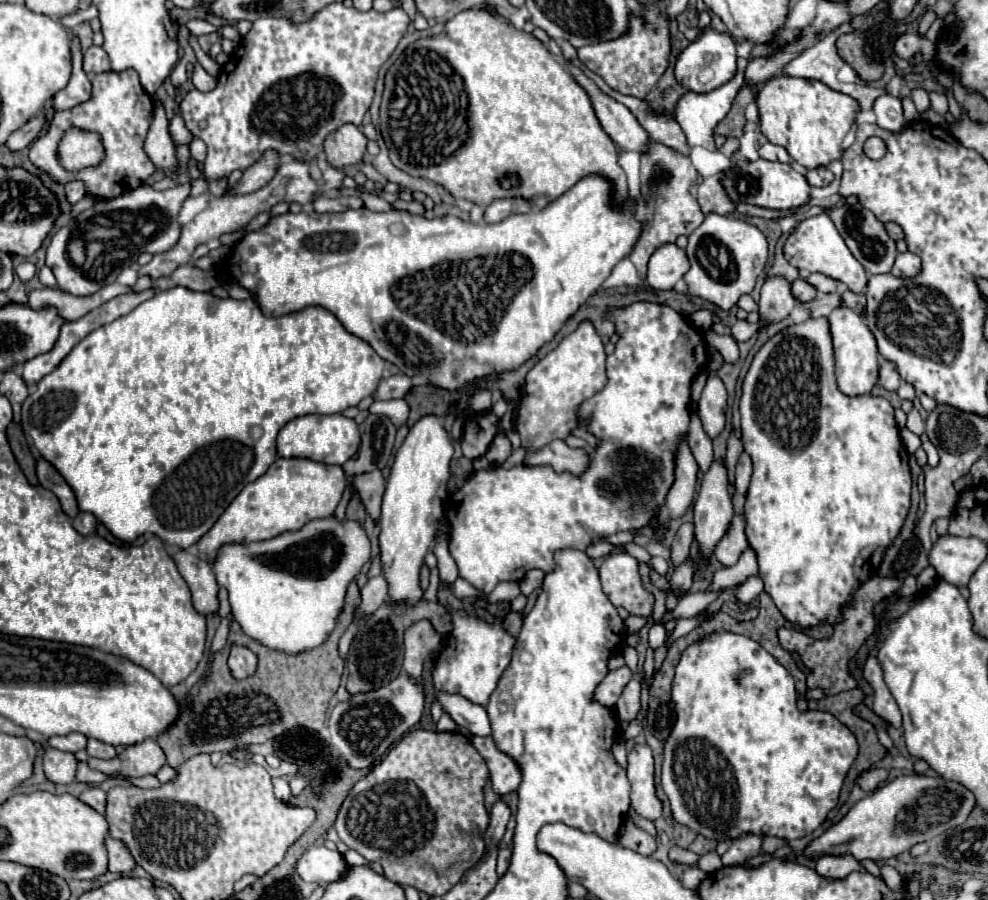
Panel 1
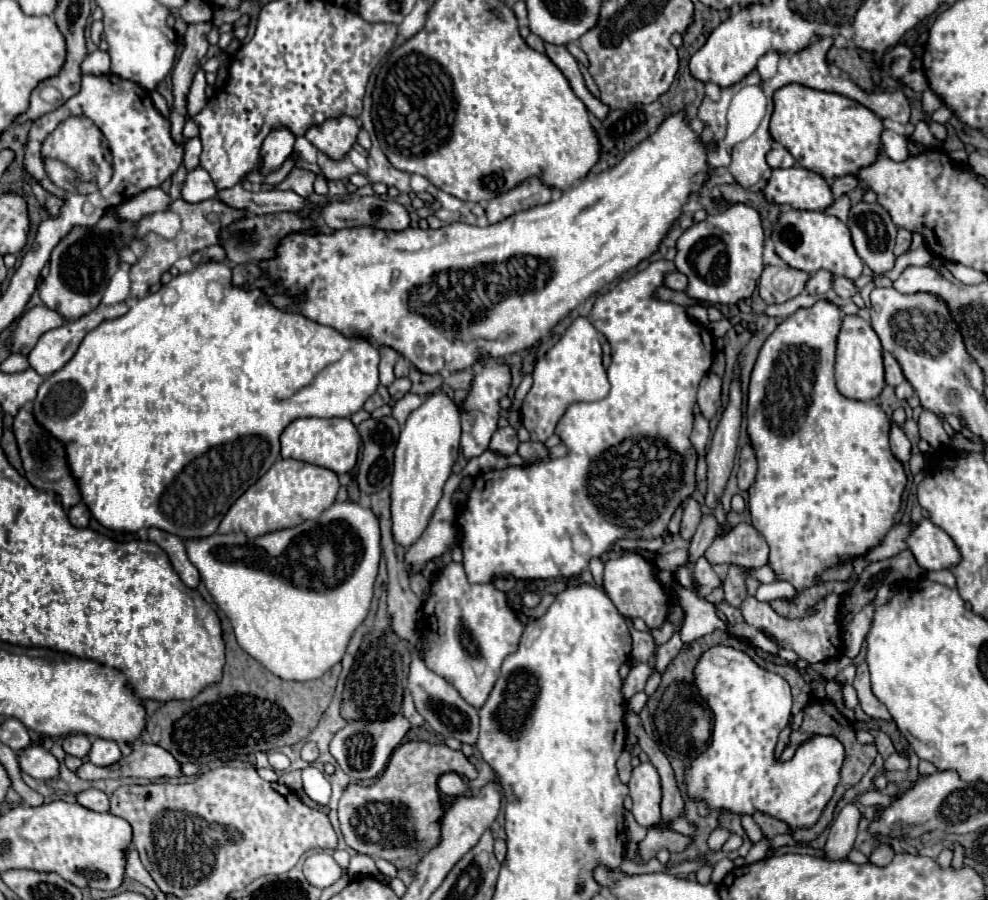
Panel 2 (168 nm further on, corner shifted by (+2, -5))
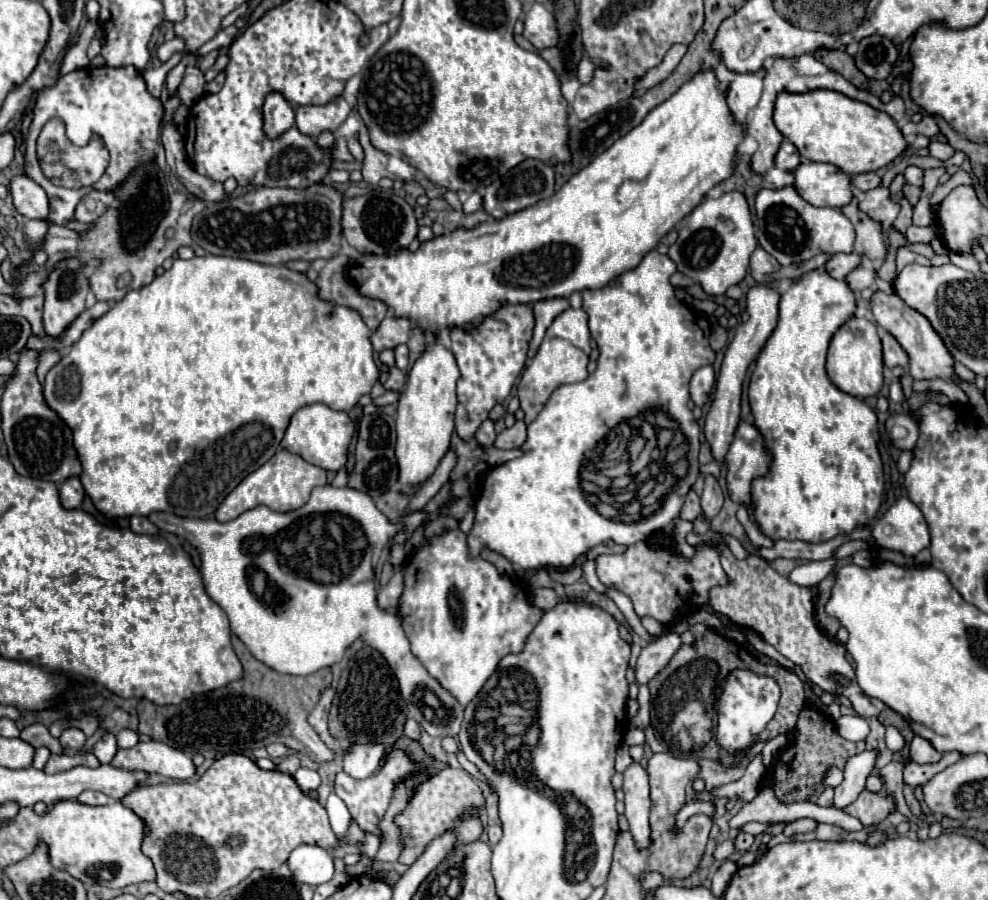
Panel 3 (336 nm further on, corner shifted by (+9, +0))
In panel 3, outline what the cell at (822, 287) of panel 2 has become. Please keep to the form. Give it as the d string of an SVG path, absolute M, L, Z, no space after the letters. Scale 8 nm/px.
M838 253L838 255L832 255L828 259L828 263L824 265L824 271L828 271L828 275L832 275L834 279L844 279L860 263L862 263L862 255L856 255L856 253Z

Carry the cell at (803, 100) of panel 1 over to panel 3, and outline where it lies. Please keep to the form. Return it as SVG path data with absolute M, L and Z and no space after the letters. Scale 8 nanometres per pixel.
M830 89L778 93L774 105L774 125L800 151L802 161L830 163L840 167L846 175L878 171L896 159L908 145L888 113Z

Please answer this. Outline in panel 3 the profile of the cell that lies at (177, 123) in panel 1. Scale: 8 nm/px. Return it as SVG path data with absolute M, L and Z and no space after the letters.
M84 67L84 69L76 69L68 75L62 75L52 89L44 89L38 95L34 111L32 111L32 125L30 125L30 133L26 139L24 171L30 179L34 179L46 191L46 195L50 199L50 215L48 215L48 219L28 219L26 221L26 225L24 225L26 245L30 249L38 251L48 233L48 223L66 225L68 221L72 221L76 205L88 193L88 189L56 187L44 177L44 173L38 165L38 159L36 159L36 139L48 119L52 119L52 117L62 119L66 123L66 135L72 143L88 143L92 133L96 133L104 139L104 145L110 151L110 165L108 165L106 173L102 175L102 179L98 183L94 183L94 187L90 187L90 191L92 189L116 191L138 167L142 167L144 163L150 163L156 157L154 149L156 149L158 135L160 135L162 113L164 113L162 101L154 99L148 93L142 73L134 67L120 67L120 69Z

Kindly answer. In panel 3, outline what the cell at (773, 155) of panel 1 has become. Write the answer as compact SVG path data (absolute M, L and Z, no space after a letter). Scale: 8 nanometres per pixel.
M784 139L784 141L782 141L780 151L776 153L774 165L776 165L778 169L784 169L784 171L792 171L792 169L796 169L796 167L800 165L798 151L796 151L796 147L794 147L788 139Z

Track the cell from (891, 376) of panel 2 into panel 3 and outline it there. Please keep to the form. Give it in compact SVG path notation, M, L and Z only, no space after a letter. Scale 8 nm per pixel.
M880 329L880 339L882 339L882 353L884 353L884 365L888 369L894 367L908 367L908 355L904 353L904 349L898 345L898 341Z

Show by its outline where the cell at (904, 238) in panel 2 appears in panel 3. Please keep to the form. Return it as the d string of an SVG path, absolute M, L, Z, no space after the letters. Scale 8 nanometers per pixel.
M910 225L906 229L904 237L906 237L908 243L930 243L936 237L936 233L934 233L932 227L914 227L914 225Z

